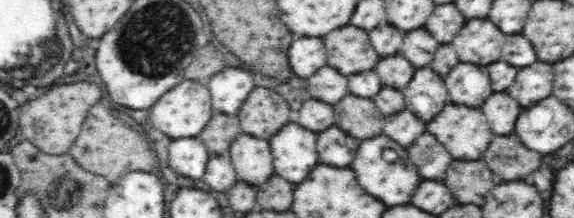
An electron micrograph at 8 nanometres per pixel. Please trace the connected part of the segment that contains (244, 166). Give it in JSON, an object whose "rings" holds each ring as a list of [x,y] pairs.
{"rings":[[[240,135],[234,139],[230,147],[230,159],[238,179],[252,185],[266,183],[274,173],[268,141],[250,135]]]}

